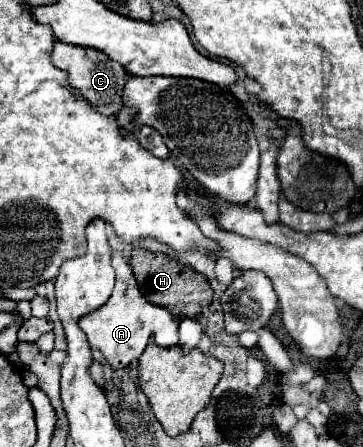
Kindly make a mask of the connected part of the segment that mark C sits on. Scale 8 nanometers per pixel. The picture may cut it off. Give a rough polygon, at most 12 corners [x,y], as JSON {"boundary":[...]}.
{"boundary":[[55,42],[51,56],[103,116],[123,106],[127,72],[101,52]]}

